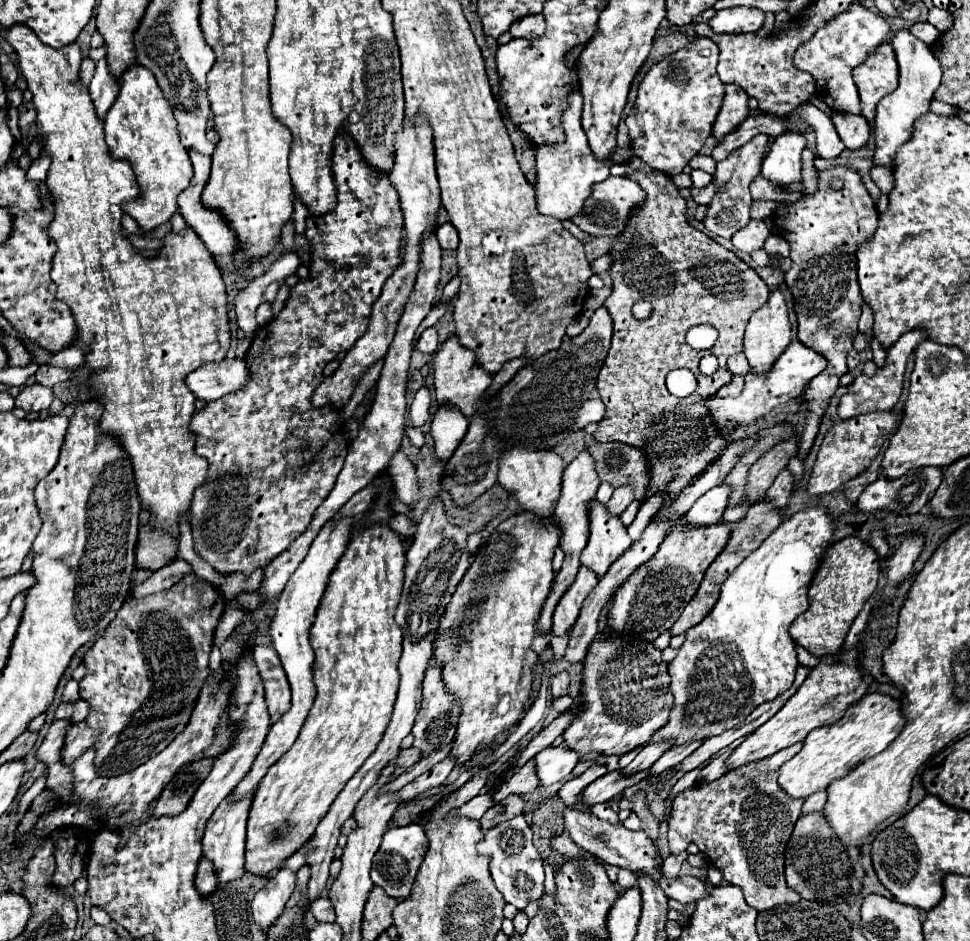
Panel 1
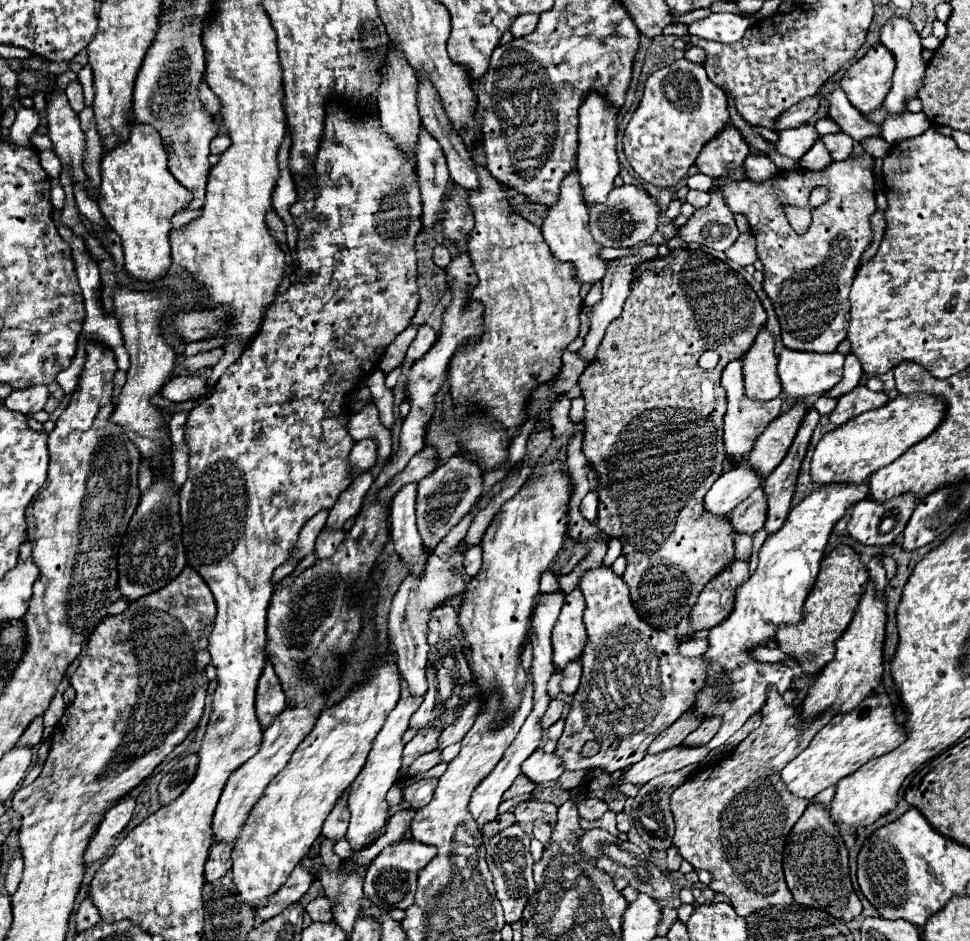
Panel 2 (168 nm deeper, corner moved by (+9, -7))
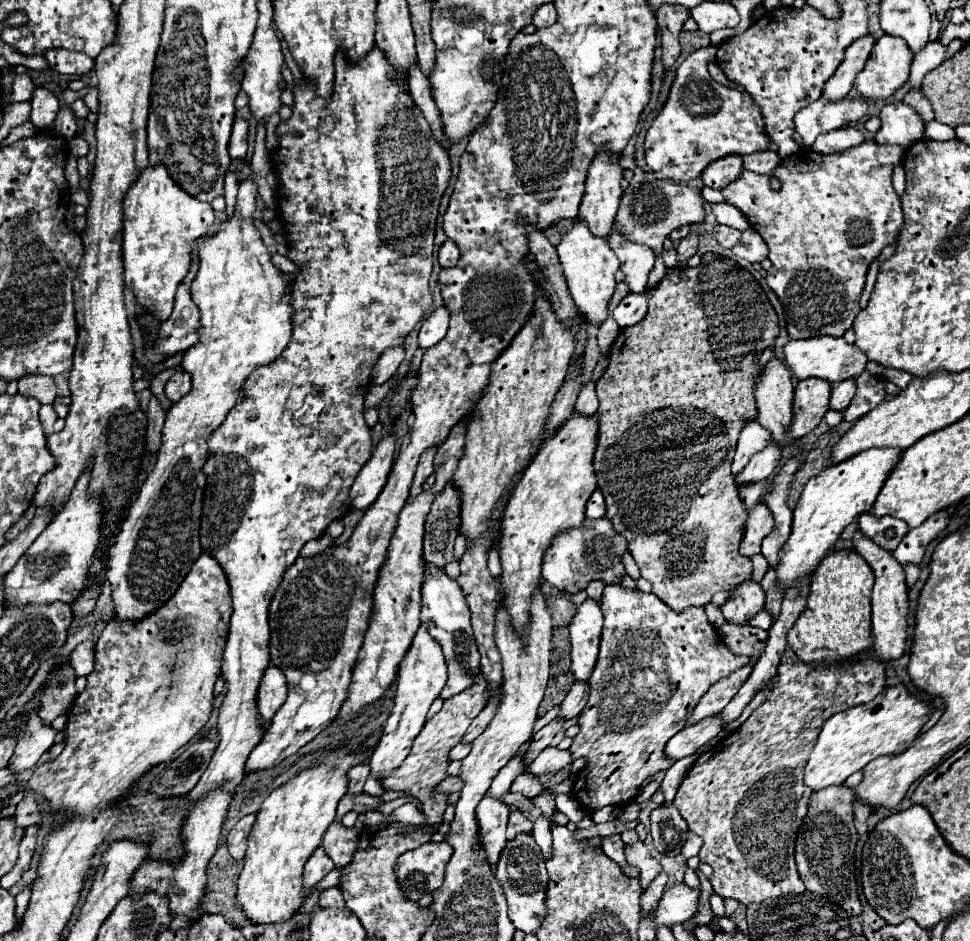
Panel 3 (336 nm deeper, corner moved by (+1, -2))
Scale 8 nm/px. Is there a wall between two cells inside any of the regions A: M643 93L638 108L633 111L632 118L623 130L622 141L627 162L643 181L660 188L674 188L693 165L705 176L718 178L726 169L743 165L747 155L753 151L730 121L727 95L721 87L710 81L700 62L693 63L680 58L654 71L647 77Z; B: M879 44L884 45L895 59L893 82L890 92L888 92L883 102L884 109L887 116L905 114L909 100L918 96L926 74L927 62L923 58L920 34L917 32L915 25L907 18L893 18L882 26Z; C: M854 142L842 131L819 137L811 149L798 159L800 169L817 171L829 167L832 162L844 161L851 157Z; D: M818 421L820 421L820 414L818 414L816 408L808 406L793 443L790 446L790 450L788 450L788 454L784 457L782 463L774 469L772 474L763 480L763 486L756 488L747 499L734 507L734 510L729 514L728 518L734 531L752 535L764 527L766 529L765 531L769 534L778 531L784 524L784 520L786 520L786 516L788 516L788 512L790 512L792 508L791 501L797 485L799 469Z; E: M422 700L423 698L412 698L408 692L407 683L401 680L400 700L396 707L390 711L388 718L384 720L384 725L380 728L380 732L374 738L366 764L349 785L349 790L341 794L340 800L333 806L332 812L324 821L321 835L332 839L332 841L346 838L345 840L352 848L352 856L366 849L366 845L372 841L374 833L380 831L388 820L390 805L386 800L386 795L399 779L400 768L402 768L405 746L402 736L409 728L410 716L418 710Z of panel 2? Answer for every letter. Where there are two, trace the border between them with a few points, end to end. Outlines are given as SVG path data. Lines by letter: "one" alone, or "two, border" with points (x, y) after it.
A: two, border (730, 122), (702, 147), (694, 161), (695, 164)
B: one
C: two, border (820, 137), (826, 149), (833, 161)
D: two, border (763, 486), (764, 495), (767, 499), (767, 514), (764, 526)
E: two, border (348, 791), (346, 806), (349, 818), (345, 837)

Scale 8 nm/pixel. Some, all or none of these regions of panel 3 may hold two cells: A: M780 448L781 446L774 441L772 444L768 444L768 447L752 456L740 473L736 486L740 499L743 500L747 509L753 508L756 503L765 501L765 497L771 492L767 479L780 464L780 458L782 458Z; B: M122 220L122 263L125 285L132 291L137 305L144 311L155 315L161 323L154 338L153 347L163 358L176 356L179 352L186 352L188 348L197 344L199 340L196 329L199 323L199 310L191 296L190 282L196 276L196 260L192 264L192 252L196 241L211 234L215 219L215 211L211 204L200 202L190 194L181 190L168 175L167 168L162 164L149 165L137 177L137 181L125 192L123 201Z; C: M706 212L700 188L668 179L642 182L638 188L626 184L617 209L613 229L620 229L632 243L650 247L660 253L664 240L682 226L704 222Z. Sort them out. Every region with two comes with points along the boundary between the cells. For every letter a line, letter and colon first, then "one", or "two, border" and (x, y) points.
A: two, border (737, 481), (743, 484), (766, 481)
B: two, border (191, 263), (186, 276), (177, 285), (172, 311), (161, 323)
C: one

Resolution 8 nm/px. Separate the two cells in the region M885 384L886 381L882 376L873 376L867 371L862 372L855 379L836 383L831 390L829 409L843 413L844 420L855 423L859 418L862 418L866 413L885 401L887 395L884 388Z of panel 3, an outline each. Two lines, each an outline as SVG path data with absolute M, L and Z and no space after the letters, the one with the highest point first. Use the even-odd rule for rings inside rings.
M864 371L855 378L855 381L854 397L843 412L843 419L853 423L884 402L887 395L884 388L886 381L882 376L873 376L870 372Z
M855 379L839 382L833 385L829 409L841 413L845 412L846 408L848 408L848 405L852 401L852 397L854 397L855 391Z

